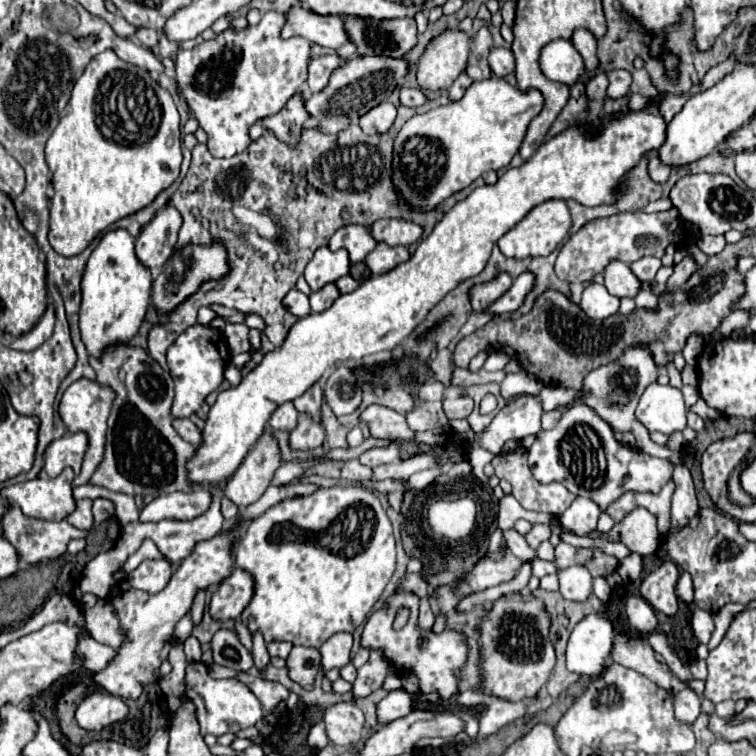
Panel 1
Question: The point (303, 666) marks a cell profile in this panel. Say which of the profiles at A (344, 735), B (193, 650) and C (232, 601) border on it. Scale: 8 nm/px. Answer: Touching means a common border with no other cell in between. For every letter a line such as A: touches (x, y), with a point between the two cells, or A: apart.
A: apart
B: apart
C: apart

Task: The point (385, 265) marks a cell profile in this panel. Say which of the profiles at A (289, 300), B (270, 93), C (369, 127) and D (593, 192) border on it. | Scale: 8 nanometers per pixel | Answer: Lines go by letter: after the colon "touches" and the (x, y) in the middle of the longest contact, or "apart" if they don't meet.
A: apart
B: apart
C: apart
D: touches (392, 269)

